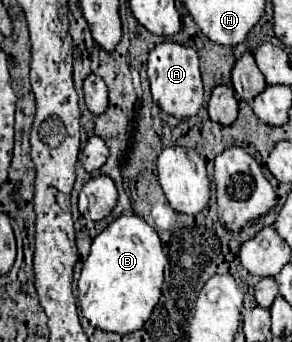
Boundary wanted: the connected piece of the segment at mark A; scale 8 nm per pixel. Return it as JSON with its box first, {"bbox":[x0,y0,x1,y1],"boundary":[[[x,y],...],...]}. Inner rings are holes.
{"bbox":[147,41,203,119],"boundary":[[[163,41],[149,51],[147,73],[149,73],[149,81],[151,81],[153,101],[165,113],[183,119],[183,117],[195,115],[201,109],[201,105],[203,105],[203,83],[201,83],[201,75],[199,75],[199,57],[197,57],[195,49],[181,45],[181,43]]]}

